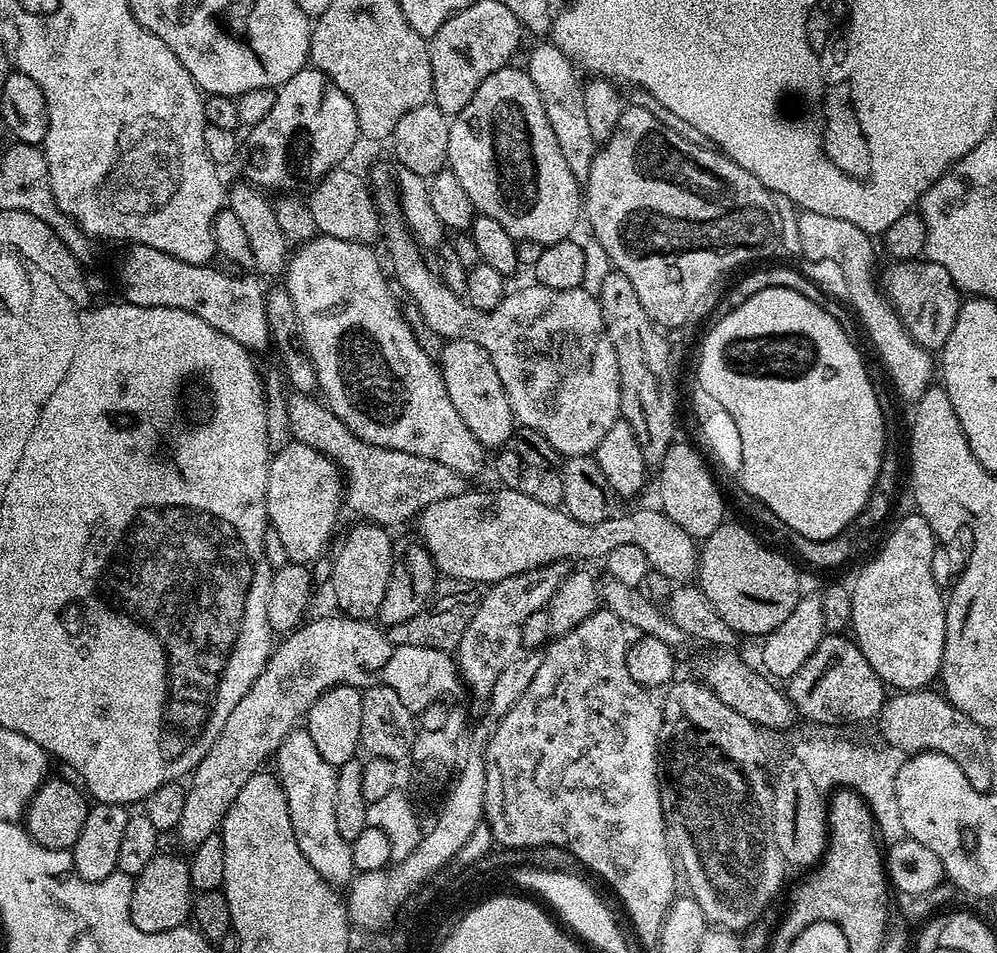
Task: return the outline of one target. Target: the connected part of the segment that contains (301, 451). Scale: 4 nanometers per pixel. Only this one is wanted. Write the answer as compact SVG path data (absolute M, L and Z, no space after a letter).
M293 442L268 462L268 523L278 530L289 561L311 565L324 552L342 509L345 481L336 462L308 445Z

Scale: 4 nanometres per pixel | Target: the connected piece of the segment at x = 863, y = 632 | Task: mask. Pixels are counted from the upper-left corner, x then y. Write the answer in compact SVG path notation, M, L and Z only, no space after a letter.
M918 514L904 516L892 528L892 533L884 540L880 553L856 576L856 585L851 585L852 627L854 637L866 662L874 666L874 674L882 678L892 690L924 690L931 680L940 675L942 650L946 638L946 618L944 617L945 597L942 589L934 582L930 574L930 558L938 546L938 537L930 530L926 518Z

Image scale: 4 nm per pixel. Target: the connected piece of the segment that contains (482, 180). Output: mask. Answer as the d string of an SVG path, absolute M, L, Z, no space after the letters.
M507 67L490 74L466 108L451 117L448 128L447 167L458 174L479 215L495 218L517 242L529 240L541 246L567 240L577 231L582 184L566 167L527 71Z

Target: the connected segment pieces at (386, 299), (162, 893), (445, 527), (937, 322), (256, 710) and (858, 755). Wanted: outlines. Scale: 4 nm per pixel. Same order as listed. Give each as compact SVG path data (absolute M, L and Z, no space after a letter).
M317 234L289 255L282 284L298 310L300 336L314 362L319 391L358 438L442 462L473 478L485 471L486 450L454 410L437 361L418 346L372 251L367 244Z
M161 851L150 862L146 862L146 870L142 870L134 878L132 897L130 898L130 918L138 930L146 934L158 934L166 930L183 928L189 923L192 915L194 889L190 882L188 861L182 855L171 856Z
M515 488L495 491L467 490L457 497L426 506L419 514L419 543L432 555L437 569L445 577L491 586L502 578L553 564L556 560L600 562L618 546L639 546L649 565L653 569L660 568L666 579L676 580L672 582L688 582L695 577L697 541L680 526L674 526L659 507L636 508L621 516L613 514L597 524L580 524L560 508L542 506L542 502L526 498L526 494Z
M926 258L893 261L880 277L881 289L885 294L885 299L889 300L892 308L899 314L900 321L911 337L919 345L931 352L938 352L943 348L949 338L949 331L953 328L954 322L960 313L962 296L953 278L938 263L930 262Z
M335 615L309 619L273 647L262 674L246 690L242 702L234 706L230 718L226 718L226 726L222 726L222 734L206 750L206 758L190 773L186 806L178 829L182 843L195 846L202 838L210 838L212 832L219 832L242 786L267 765L264 764L267 760L269 763L275 757L286 734L307 717L309 708L318 702L321 694L337 684L361 690L379 684L390 686L413 714L424 713L432 704L447 701L450 698L447 696L462 688L462 673L449 653L426 646L394 644L375 623Z
M813 724L796 740L792 756L803 763L809 778L818 791L825 794L839 788L859 793L874 818L875 827L883 843L894 845L905 839L902 814L898 811L896 782L898 770L907 760L907 753L886 743L871 725Z

